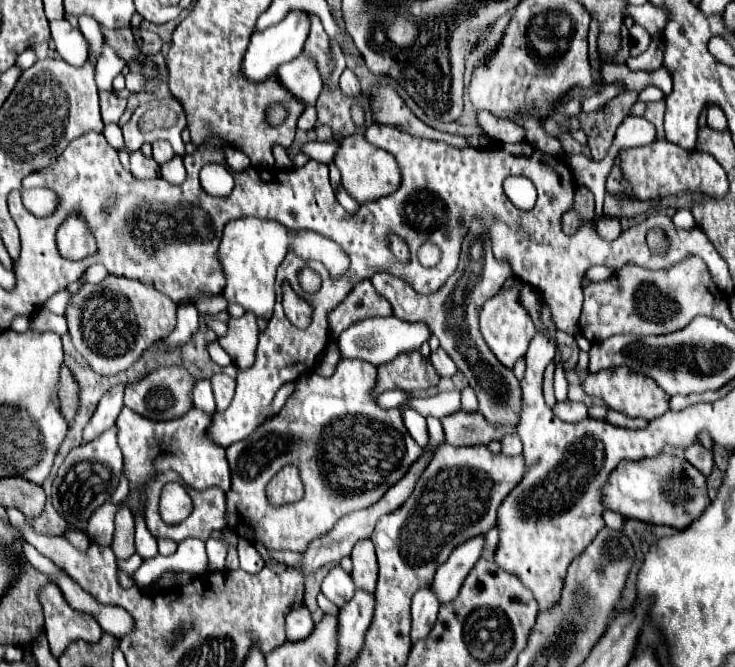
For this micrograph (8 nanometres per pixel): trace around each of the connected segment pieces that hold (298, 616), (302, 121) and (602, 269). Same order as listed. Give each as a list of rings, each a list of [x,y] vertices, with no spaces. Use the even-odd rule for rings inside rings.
[[[306,606],[296,608],[286,616],[286,638],[288,638],[288,642],[302,640],[302,638],[310,636],[312,628],[314,628],[314,622],[312,622],[312,616],[310,616]]]
[[[306,106],[304,112],[298,118],[298,128],[300,130],[312,130],[316,122],[316,108],[314,106]]]
[[[592,266],[586,276],[591,282],[598,282],[606,280],[614,274],[614,268],[608,268],[608,266]]]

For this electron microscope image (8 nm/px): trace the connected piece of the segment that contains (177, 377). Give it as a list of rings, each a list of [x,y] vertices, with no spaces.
[[[180,366],[158,368],[138,382],[132,382],[124,390],[124,404],[136,414],[150,420],[174,420],[192,408],[192,386],[194,378]]]

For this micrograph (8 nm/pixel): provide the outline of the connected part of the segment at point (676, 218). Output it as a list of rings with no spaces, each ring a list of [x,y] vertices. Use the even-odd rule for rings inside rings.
[[[676,210],[672,216],[672,222],[676,228],[694,228],[696,226],[696,220],[690,210]]]

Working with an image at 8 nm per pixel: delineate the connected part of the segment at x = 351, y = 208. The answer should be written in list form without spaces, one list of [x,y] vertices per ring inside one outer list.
[[[340,188],[340,192],[338,192],[338,196],[336,196],[336,198],[338,198],[338,202],[340,202],[340,204],[350,212],[350,214],[352,214],[352,212],[356,212],[356,210],[360,208],[360,204],[358,204],[354,198],[350,198],[350,196],[346,194],[346,190],[344,190],[344,188]]]

